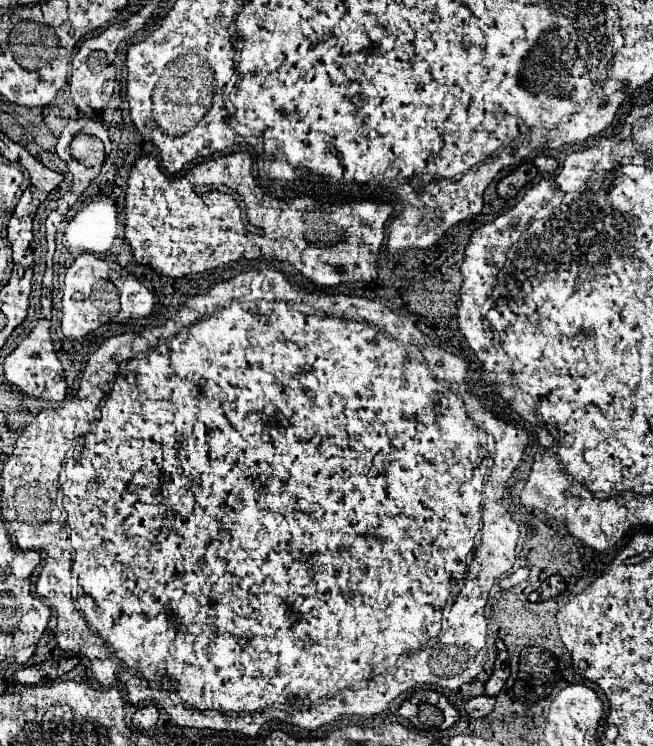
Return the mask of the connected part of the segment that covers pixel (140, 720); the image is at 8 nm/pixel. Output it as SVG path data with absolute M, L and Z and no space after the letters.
M147 705L143 709L139 709L135 715L133 715L133 725L137 729L147 729L147 727L153 727L157 723L157 717L159 717L159 709L157 705Z

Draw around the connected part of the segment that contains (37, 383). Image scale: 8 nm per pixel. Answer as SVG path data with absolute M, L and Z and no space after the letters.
M43 315L39 319L39 323L35 325L35 329L29 333L29 337L25 337L17 345L17 349L11 355L5 357L5 375L27 397L59 403L59 401L65 399L67 381L65 381L65 373L63 373L63 365L57 359L57 353L55 353L55 347L53 347L49 327L51 327L51 315Z

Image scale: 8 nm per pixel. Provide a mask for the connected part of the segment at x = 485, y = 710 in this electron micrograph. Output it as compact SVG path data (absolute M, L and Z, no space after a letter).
M479 695L479 697L473 697L467 705L465 705L465 711L469 717L475 717L475 719L481 719L485 715L489 715L495 707L495 699L489 697L489 695Z

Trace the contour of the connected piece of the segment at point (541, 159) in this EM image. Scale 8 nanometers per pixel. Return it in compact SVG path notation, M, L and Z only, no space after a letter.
M537 155L535 157L535 167L539 169L539 171L547 171L547 173L551 173L551 171L555 171L557 169L557 159L555 157L551 157L551 155Z

